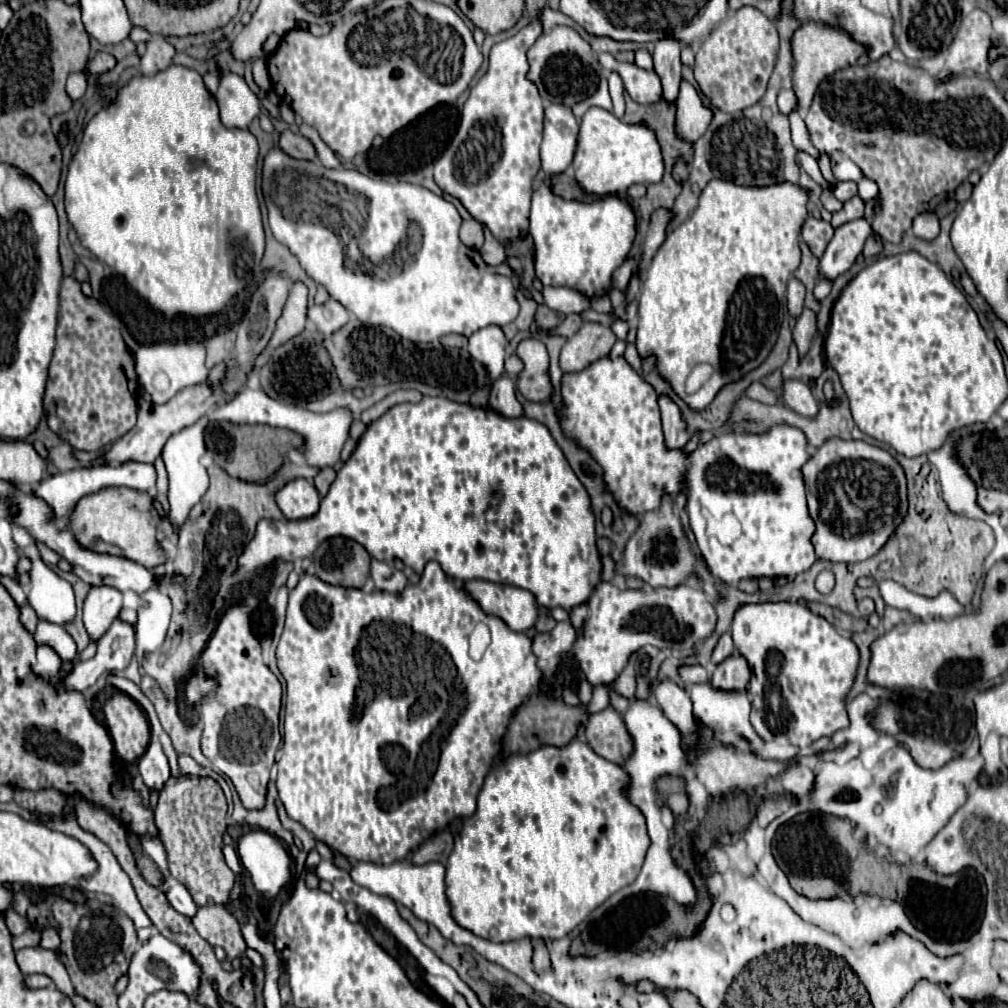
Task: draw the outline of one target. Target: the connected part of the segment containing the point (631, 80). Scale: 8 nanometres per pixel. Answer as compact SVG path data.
M615 63L613 71L621 75L623 85L633 101L655 103L661 99L661 83L655 71L645 71L631 63Z

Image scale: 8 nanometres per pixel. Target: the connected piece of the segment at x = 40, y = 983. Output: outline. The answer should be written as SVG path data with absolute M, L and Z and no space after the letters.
M27 975L25 977L25 985L31 989L39 989L39 987L49 987L53 981L47 975Z

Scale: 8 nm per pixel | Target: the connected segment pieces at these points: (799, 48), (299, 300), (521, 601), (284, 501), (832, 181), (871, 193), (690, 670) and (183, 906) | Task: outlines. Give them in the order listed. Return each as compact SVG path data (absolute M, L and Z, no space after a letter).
M807 21L805 25L801 25L795 31L791 43L793 43L793 59L795 59L793 89L795 89L797 97L799 97L799 109L803 113L809 109L819 83L827 75L833 75L839 69L855 65L857 59L863 53L867 53L867 45L851 39L851 35L847 35L847 31L843 31L839 27L827 27L825 23L815 23L815 21Z
M293 283L283 315L279 317L277 329L269 341L269 347L279 347L287 339L299 335L307 323L305 313L307 313L307 287L303 283Z
M481 579L465 583L465 589L483 607L485 613L501 617L513 631L531 629L539 617L535 595L527 589L497 585Z
M307 479L289 481L277 493L277 505L289 521L313 517L319 511L319 503L321 503L321 497L315 485Z
M821 155L819 167L821 167L821 173L823 173L825 181L827 181L831 187L835 187L835 185L837 185L837 179L835 179L833 173L831 173L831 165L829 165L829 157L827 157L827 155Z
M861 179L861 181L857 181L857 193L859 193L859 197L867 203L867 201L871 201L871 199L875 199L875 195L877 195L877 185L873 183L873 181L869 181L869 179Z
M691 665L691 667L681 667L681 679L685 683L707 683L709 675L707 675L705 667Z
M175 883L173 889L167 891L167 899L169 899L169 903L173 905L173 909L179 911L181 915L185 915L185 917L189 917L189 919L195 917L195 913L197 913L197 905L193 903L189 891L187 891L183 885Z

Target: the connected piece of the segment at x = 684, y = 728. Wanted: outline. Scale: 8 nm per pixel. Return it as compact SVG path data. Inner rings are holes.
M663 681L657 683L653 689L653 695L657 699L657 705L663 709L667 719L671 719L679 731L683 733L683 743L693 745L695 741L695 723L691 715L691 699L675 681Z

